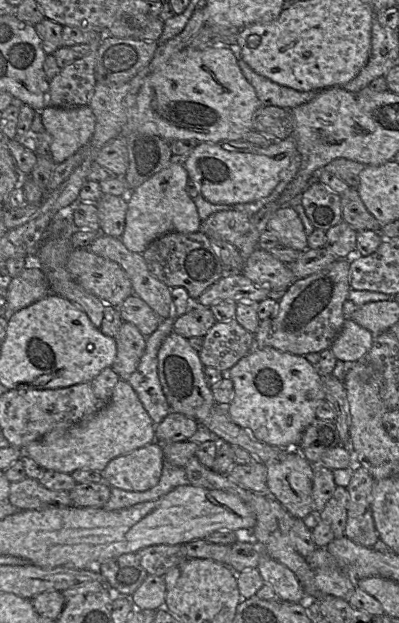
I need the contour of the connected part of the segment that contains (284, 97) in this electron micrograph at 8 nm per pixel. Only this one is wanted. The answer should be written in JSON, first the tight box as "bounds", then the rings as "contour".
{"bounds":[230,44,317,109],"contour":[[[238,44],[230,45],[230,49],[237,57],[238,64],[243,75],[254,87],[262,106],[277,106],[285,109],[293,109],[297,106],[310,102],[317,96],[317,91],[300,92],[292,88],[279,85],[256,73],[241,59],[241,46]]]}

